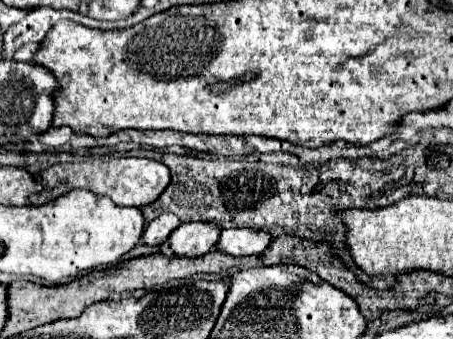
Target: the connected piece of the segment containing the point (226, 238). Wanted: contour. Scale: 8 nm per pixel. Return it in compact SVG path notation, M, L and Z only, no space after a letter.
M221 229L221 239L215 249L235 257L245 257L245 255L259 255L269 243L271 235L267 231Z

